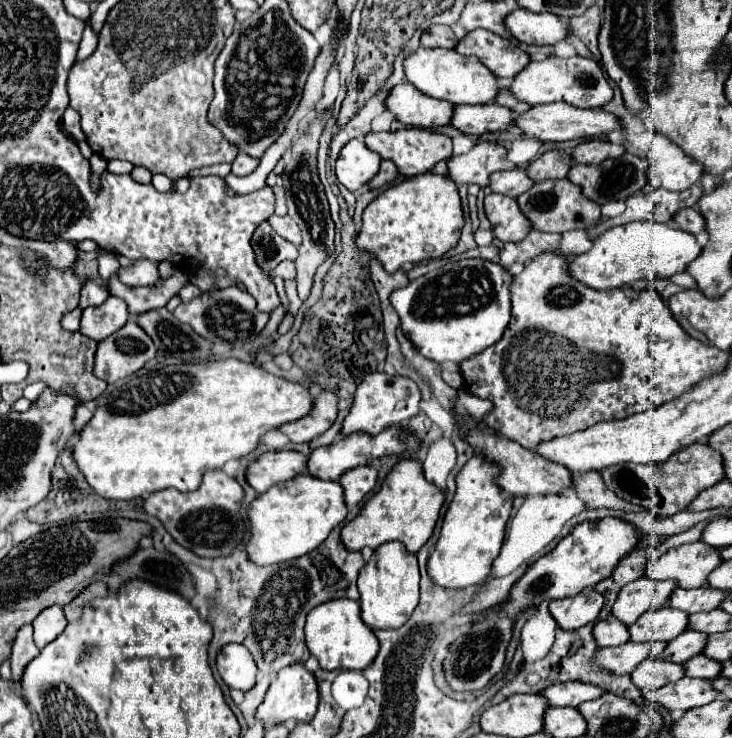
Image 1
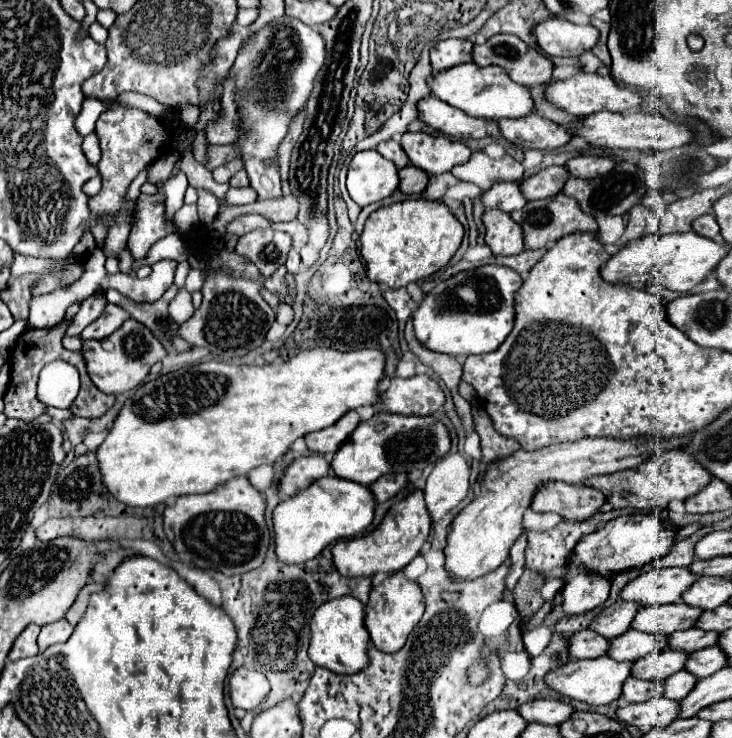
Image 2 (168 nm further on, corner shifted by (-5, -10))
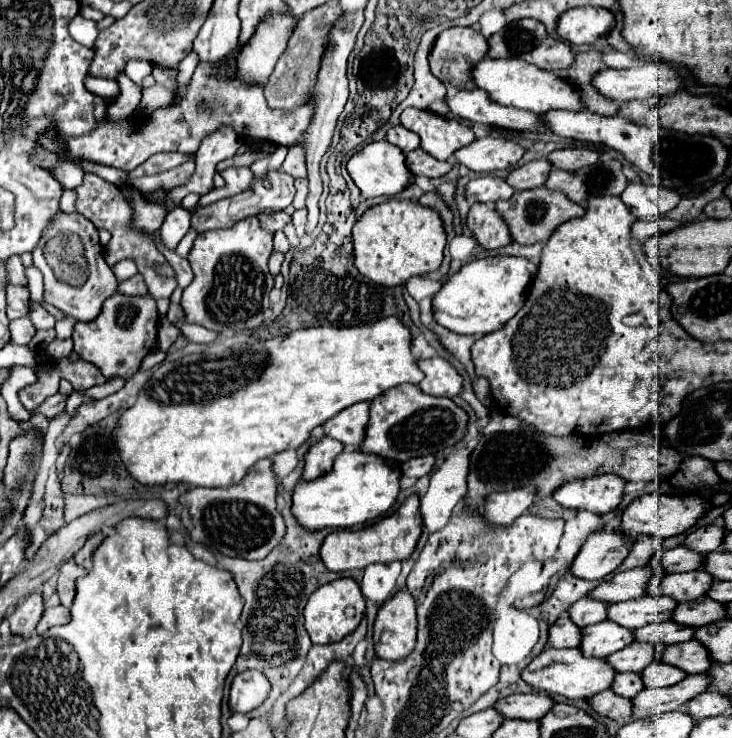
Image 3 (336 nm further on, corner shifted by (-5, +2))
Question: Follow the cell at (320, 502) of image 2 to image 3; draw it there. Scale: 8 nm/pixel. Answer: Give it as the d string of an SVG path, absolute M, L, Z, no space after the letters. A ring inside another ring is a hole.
M360 450L342 452L332 472L312 480L300 482L292 494L292 512L308 530L322 528L352 528L356 524L372 522L386 514L400 494L400 466L382 456L372 456Z

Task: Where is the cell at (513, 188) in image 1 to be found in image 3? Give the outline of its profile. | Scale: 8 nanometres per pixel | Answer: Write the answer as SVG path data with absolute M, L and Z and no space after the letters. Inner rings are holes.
M480 176L476 180L470 180L466 184L466 200L470 204L474 202L498 202L508 200L514 194L514 188L506 184L506 180L500 180L496 176Z

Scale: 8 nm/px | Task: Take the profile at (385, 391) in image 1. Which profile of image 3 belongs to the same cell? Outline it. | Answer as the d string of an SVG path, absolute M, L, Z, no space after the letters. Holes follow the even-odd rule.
M436 356L428 360L420 360L418 364L420 364L420 370L426 372L424 380L418 384L422 392L432 396L446 396L446 398L454 398L456 394L460 394L462 376L448 360Z

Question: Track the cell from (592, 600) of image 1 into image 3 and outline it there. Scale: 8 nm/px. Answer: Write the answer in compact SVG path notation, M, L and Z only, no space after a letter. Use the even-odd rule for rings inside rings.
M596 530L580 548L570 570L584 580L600 580L624 562L630 544L632 538L620 530Z

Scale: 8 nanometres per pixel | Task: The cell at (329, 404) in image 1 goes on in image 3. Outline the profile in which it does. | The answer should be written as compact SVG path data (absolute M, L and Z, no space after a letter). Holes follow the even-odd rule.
M352 404L340 412L338 416L334 416L332 420L328 420L324 424L324 432L326 436L332 436L336 440L340 440L344 446L348 448L360 448L362 440L364 440L364 428L368 426L368 416L370 416L370 404Z

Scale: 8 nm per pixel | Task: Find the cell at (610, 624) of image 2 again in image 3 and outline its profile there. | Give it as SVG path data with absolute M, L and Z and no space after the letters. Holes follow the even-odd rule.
M580 598L576 604L572 604L572 608L568 608L568 618L578 626L590 626L596 622L606 620L606 608L608 604L592 600L592 598Z

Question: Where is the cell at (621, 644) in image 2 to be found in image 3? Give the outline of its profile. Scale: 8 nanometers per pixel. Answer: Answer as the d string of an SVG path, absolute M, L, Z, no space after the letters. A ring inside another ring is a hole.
M610 620L582 628L580 650L588 658L604 658L632 644L632 630L618 626Z

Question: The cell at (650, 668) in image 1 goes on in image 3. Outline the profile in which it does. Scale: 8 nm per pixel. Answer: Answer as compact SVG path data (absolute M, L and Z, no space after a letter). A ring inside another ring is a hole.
M632 672L616 674L614 676L614 682L612 682L612 692L616 692L618 696L624 696L624 698L636 696L642 688L644 688L644 684L642 684L640 676L638 674L632 674Z

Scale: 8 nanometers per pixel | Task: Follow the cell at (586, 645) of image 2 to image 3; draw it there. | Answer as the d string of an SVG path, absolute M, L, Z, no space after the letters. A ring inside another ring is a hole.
M560 616L548 630L548 646L550 648L576 648L580 644L580 628L568 616Z

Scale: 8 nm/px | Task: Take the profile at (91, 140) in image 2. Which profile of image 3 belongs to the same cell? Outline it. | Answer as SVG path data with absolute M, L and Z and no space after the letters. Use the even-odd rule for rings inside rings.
M120 72L120 76L116 76L116 82L120 86L120 96L114 100L114 104L110 104L108 108L108 118L110 120L118 120L120 112L124 112L124 116L132 114L142 98L142 88L138 84L134 84L124 72Z

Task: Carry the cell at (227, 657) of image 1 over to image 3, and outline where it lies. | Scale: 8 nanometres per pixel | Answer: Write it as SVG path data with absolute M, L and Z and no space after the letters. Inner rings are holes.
M256 670L240 672L230 688L230 710L236 714L248 714L258 708L270 694L270 682Z

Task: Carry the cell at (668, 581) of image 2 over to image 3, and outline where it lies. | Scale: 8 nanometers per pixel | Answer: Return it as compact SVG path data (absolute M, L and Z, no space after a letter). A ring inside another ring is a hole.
M646 566L644 568L632 568L632 570L616 574L608 582L598 584L592 590L592 596L588 596L588 598L608 602L608 604L632 600L632 598L638 598L644 594L644 586L650 582L650 578L652 578L652 570L648 570Z

